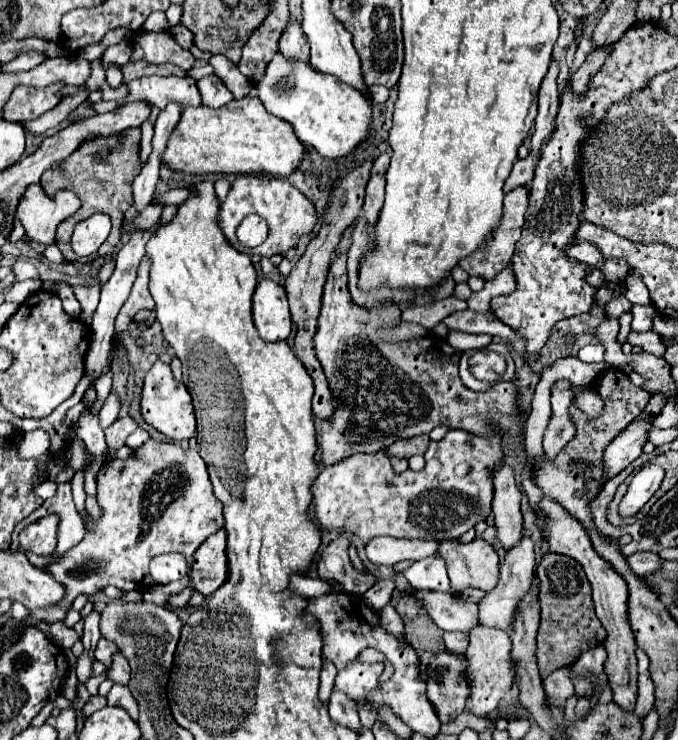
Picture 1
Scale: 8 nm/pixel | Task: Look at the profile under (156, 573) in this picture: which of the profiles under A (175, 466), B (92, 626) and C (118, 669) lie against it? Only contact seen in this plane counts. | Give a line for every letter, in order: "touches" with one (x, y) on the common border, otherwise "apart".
A: touches (165, 553)
B: apart
C: apart

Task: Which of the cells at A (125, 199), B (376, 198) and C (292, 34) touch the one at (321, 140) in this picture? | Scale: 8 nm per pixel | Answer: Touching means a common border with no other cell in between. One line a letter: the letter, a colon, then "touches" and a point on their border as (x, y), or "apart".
A: apart
B: apart
C: touches (292, 56)

